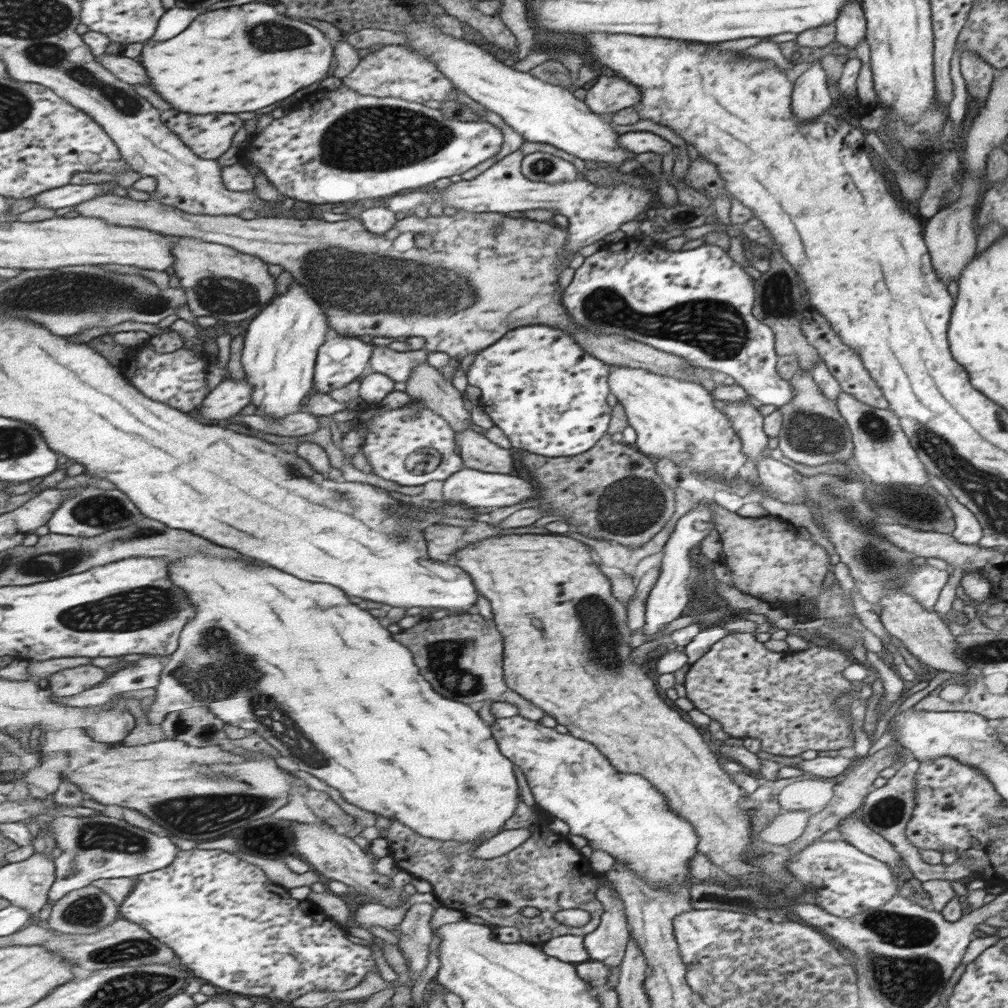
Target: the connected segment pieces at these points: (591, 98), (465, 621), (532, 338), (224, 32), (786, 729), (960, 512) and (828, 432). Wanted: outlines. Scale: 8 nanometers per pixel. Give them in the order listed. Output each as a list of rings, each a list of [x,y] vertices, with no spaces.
[[[599,76],[590,84],[584,101],[596,113],[605,115],[634,106],[641,98],[638,86],[616,76]]]
[[[476,611],[446,616],[442,620],[424,620],[395,634],[400,644],[408,644],[408,648],[416,652],[416,664],[424,668],[424,676],[428,676],[428,680],[432,680],[432,684],[436,684],[436,688],[440,688],[450,700],[463,701],[464,704],[488,698],[494,702],[509,702],[518,707],[518,715],[541,722],[546,717],[545,712],[504,684],[502,635],[493,619],[485,619]]]
[[[528,325],[508,331],[498,342],[492,344],[486,350],[480,351],[467,372],[468,384],[478,387],[482,392],[478,405],[482,408],[488,406],[488,408],[498,412],[500,421],[496,421],[496,417],[492,417],[491,413],[488,413],[488,416],[493,419],[504,435],[508,437],[510,444],[514,448],[522,448],[522,450],[539,456],[546,456],[547,458],[583,455],[586,450],[591,451],[591,448],[602,439],[604,432],[608,430],[608,422],[610,422],[610,406],[606,402],[606,396],[610,394],[608,392],[608,376],[608,372],[600,370],[600,362],[592,353],[587,352],[582,346],[575,345],[575,341],[569,339],[565,330],[551,325]]]
[[[252,1],[251,3],[244,4],[244,6],[232,6],[232,8],[222,8],[222,10],[214,10],[214,12],[208,12],[208,14],[202,14],[186,32],[182,32],[180,36],[172,38],[172,40],[166,40],[166,42],[152,42],[146,46],[144,50],[144,66],[148,68],[148,74],[152,78],[152,84],[156,86],[156,90],[176,108],[176,110],[182,110],[182,112],[190,112],[190,114],[240,114],[240,112],[256,112],[262,110],[266,106],[272,106],[280,100],[286,100],[290,96],[294,96],[296,92],[300,92],[302,88],[308,88],[316,82],[320,82],[322,78],[328,76],[328,70],[332,68],[332,62],[336,62],[334,56],[334,49],[336,42],[328,38],[320,28],[312,26],[312,24],[306,24],[306,22],[296,22],[292,20],[291,13],[288,14],[290,18],[279,14],[276,10],[276,6],[272,4],[260,3],[258,1]]]
[[[730,633],[724,638],[721,638],[716,644],[710,647],[710,650],[697,659],[694,664],[691,664],[686,672],[685,688],[686,688],[686,698],[694,704],[696,709],[700,709],[704,714],[707,714],[710,718],[714,718],[720,722],[724,732],[730,734],[733,737],[733,741],[740,742],[745,738],[759,738],[761,742],[761,750],[764,752],[770,752],[770,754],[776,754],[776,756],[781,756],[783,759],[791,756],[798,756],[806,750],[840,750],[840,748],[850,748],[853,747],[854,734],[852,732],[852,721],[850,713],[848,715],[839,715],[839,707],[834,704],[835,698],[841,692],[853,693],[856,690],[856,694],[861,688],[866,685],[866,682],[853,683],[846,678],[842,678],[842,673],[844,673],[844,668],[852,665],[855,662],[853,657],[846,651],[837,648],[835,645],[830,647],[822,647],[820,644],[818,646],[810,645],[806,650],[797,652],[774,652],[766,649],[764,643],[756,641],[754,633]]]
[[[932,475],[930,480],[932,480],[932,487],[939,495],[946,497],[949,508],[954,513],[955,526],[951,536],[956,542],[962,542],[962,544],[979,545],[983,532],[976,515],[969,508],[958,502],[958,499],[951,493],[951,490],[943,480],[934,475]]]
[[[798,370],[789,383],[796,398],[779,408],[784,417],[784,424],[778,434],[778,448],[782,455],[795,463],[810,467],[852,459],[854,449],[850,428],[840,415],[835,402],[824,398],[811,372]]]

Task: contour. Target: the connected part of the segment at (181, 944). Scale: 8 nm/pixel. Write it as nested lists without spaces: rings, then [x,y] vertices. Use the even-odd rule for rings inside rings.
[[[200,848],[189,851],[180,850],[179,857],[172,866],[140,877],[140,886],[136,886],[132,896],[121,907],[121,913],[122,917],[142,925],[154,937],[174,949],[180,964],[190,968],[195,976],[206,979],[208,983],[219,986],[225,992],[244,995],[252,999],[268,997],[270,1000],[282,1000],[288,1007],[290,1007],[293,1000],[312,992],[312,990],[343,991],[356,988],[370,970],[378,970],[374,957],[372,957],[371,948],[364,948],[364,946],[352,942],[346,936],[348,934],[347,930],[342,930],[341,927],[338,927],[332,921],[332,918],[328,917],[324,908],[320,908],[318,904],[311,902],[309,898],[306,901],[292,898],[290,889],[274,883],[268,877],[266,870],[261,868],[260,865],[238,858],[236,853],[231,853],[227,850],[204,850]]]

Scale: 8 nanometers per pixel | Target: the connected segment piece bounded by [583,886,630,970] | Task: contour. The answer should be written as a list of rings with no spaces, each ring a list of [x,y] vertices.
[[[610,886],[600,888],[598,898],[607,911],[603,912],[602,922],[595,931],[583,938],[583,944],[590,960],[603,962],[612,970],[621,964],[630,940],[627,916],[623,901]]]

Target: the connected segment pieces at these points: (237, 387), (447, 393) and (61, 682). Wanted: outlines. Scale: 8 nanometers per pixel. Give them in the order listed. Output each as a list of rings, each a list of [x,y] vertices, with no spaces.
[[[228,377],[209,394],[198,417],[205,422],[225,424],[252,405],[252,401],[254,385],[250,380]]]
[[[427,361],[414,366],[406,382],[405,392],[410,398],[424,402],[427,409],[444,418],[455,434],[470,430],[471,412],[464,408],[461,393]]]
[[[91,663],[61,671],[49,678],[51,684],[48,686],[58,697],[79,695],[81,692],[104,684],[106,679],[113,675],[107,672],[106,668]]]

